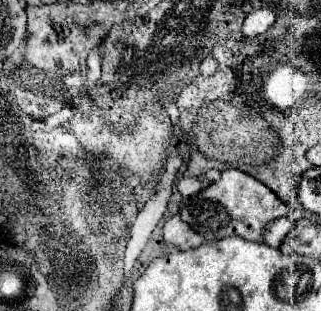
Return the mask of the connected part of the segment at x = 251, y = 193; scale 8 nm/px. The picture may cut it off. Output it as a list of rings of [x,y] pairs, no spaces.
[[[225,169],[221,181],[211,183],[207,189],[181,203],[181,219],[207,241],[219,241],[229,235],[239,235],[243,239],[263,243],[267,225],[279,217],[289,215],[289,211],[291,209],[269,187],[239,169]]]

